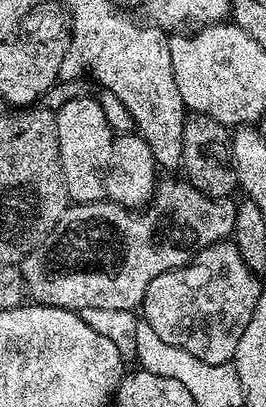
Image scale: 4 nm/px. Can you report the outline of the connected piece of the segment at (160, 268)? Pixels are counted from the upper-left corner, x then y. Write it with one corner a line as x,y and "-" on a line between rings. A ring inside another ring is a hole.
186,178
160,179
155,185
153,199
138,210
126,208
124,204
114,204
112,200
72,203
51,231
42,251
34,253
34,260
41,262
41,266
24,265
21,280
26,295
34,303
47,304
50,308
135,310
142,305
145,290
149,282
157,278
157,274
185,267
197,253
228,239
234,230
235,204
230,199
209,198

